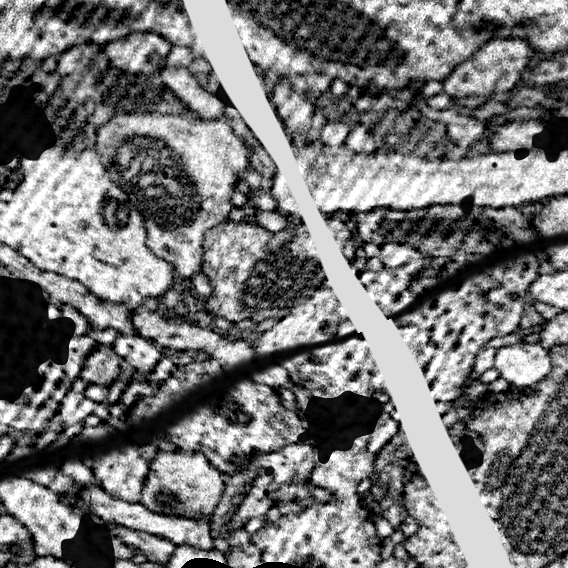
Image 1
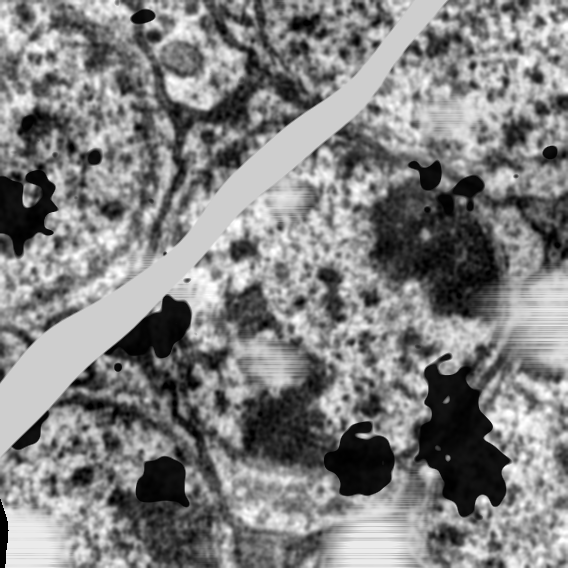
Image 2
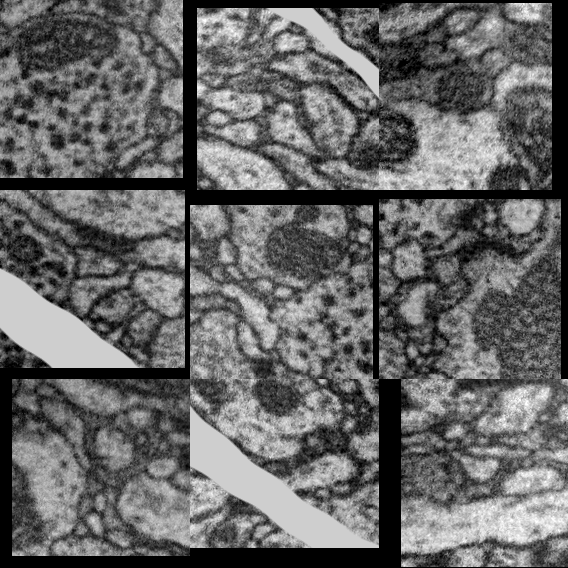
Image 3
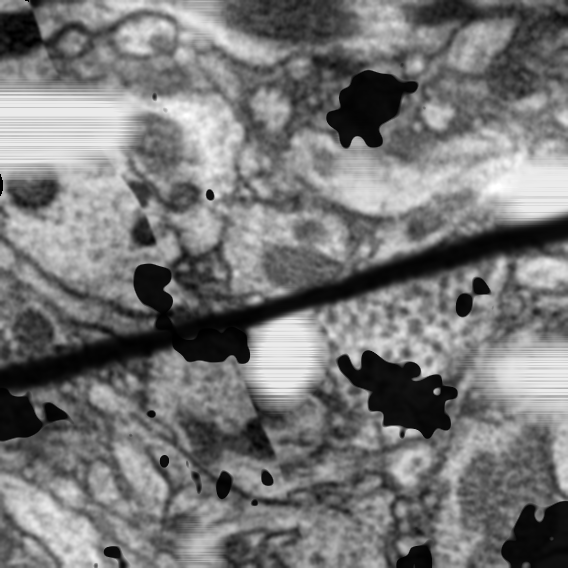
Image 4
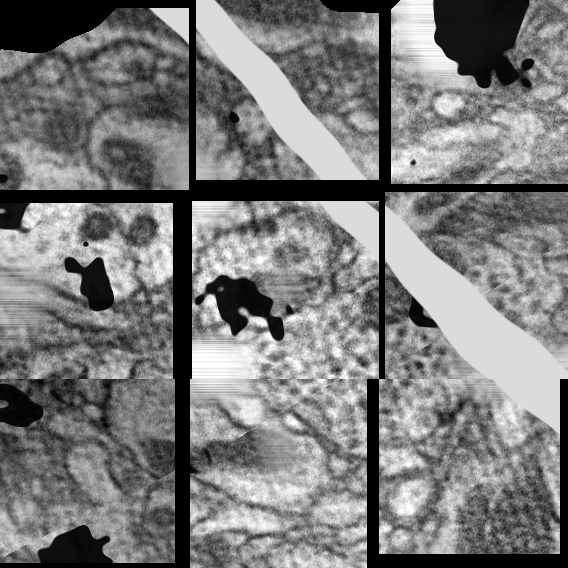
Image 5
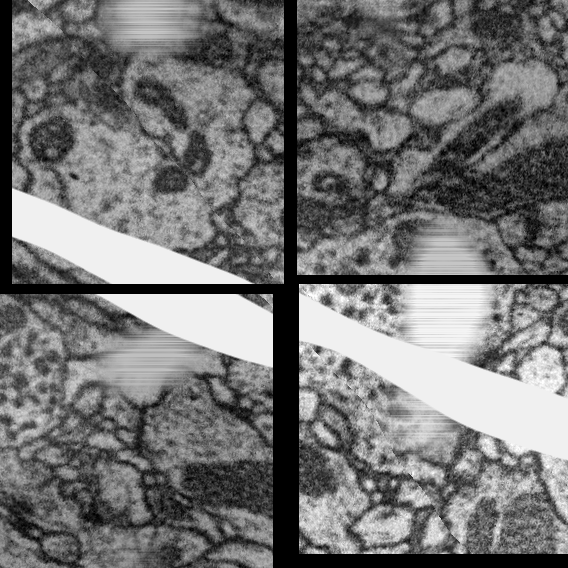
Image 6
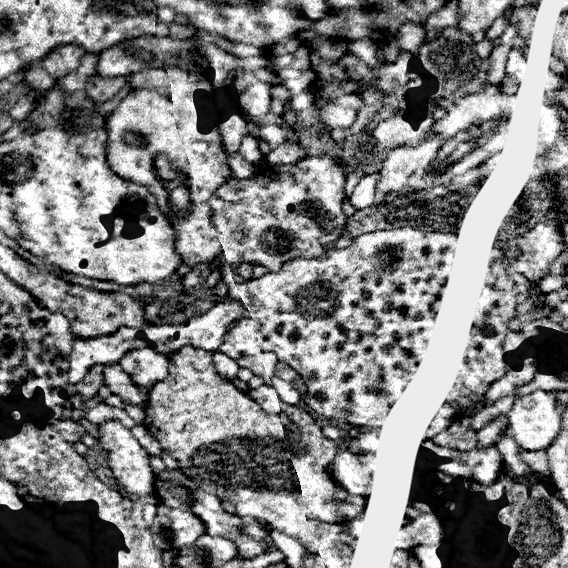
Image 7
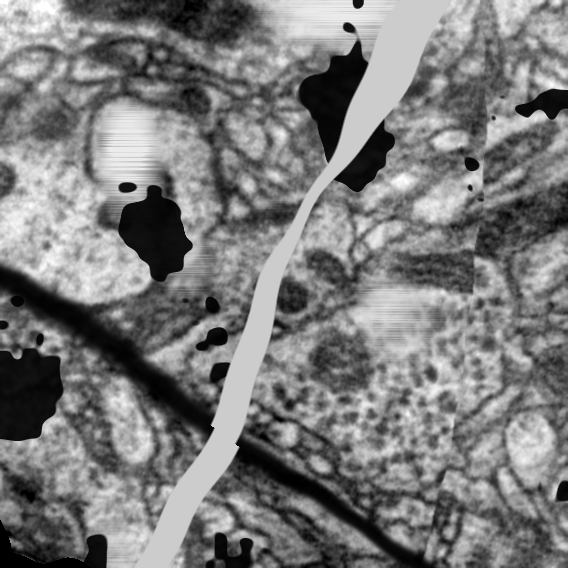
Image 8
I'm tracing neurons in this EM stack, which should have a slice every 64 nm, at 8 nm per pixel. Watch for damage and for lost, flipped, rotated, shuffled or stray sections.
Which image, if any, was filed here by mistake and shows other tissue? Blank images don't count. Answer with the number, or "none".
2

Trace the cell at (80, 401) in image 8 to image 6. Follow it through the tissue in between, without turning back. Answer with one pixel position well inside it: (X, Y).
(53, 456)

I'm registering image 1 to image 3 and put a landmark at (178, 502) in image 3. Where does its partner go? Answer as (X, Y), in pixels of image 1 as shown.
(356, 169)

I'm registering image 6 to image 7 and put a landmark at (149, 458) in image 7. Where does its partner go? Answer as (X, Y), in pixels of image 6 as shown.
(144, 481)

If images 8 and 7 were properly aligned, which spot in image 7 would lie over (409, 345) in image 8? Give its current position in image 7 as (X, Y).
(385, 284)

